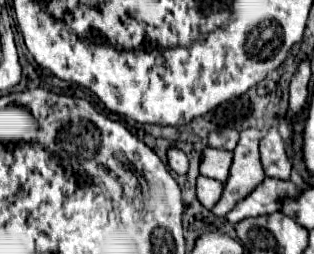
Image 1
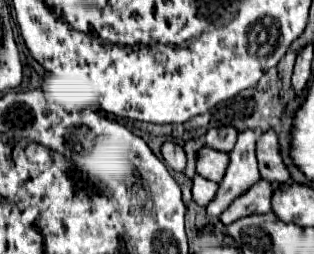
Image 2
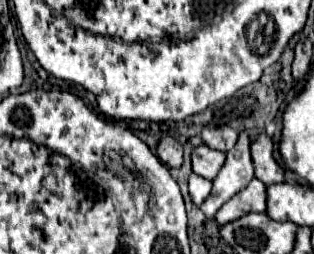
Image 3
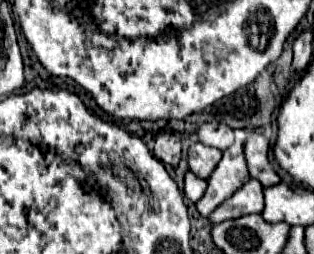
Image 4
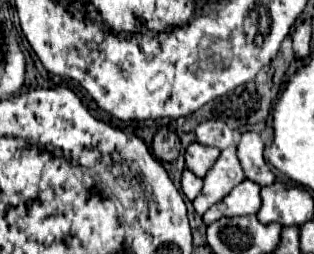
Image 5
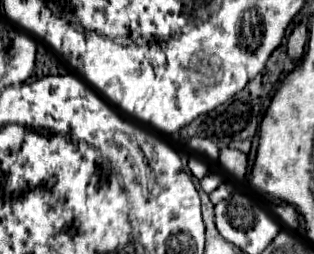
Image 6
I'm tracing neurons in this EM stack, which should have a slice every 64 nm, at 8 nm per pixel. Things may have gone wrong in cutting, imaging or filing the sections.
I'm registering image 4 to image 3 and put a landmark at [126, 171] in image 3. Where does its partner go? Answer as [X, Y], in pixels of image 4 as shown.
[126, 171]

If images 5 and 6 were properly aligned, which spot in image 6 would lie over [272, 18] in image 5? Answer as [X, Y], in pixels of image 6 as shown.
[266, 28]

